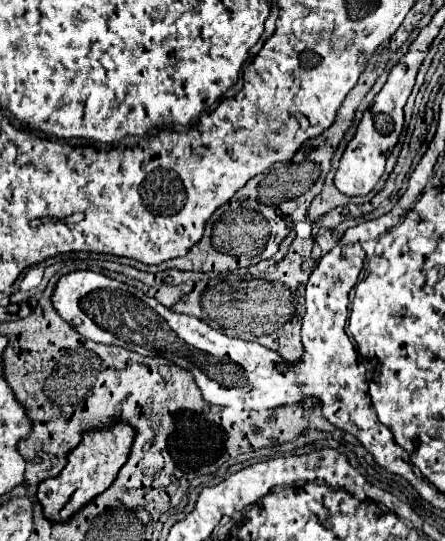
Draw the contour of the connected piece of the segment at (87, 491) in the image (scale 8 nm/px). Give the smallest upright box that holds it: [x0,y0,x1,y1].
[37,425,135,523]

